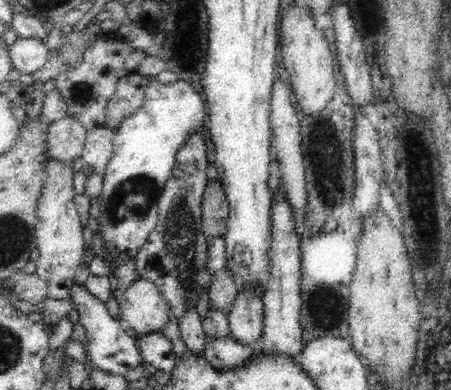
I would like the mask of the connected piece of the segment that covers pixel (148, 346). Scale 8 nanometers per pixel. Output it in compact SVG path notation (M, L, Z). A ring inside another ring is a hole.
M156 331L139 335L136 338L137 347L140 349L143 364L149 369L172 372L176 366L176 358L172 352L172 343L162 334Z

